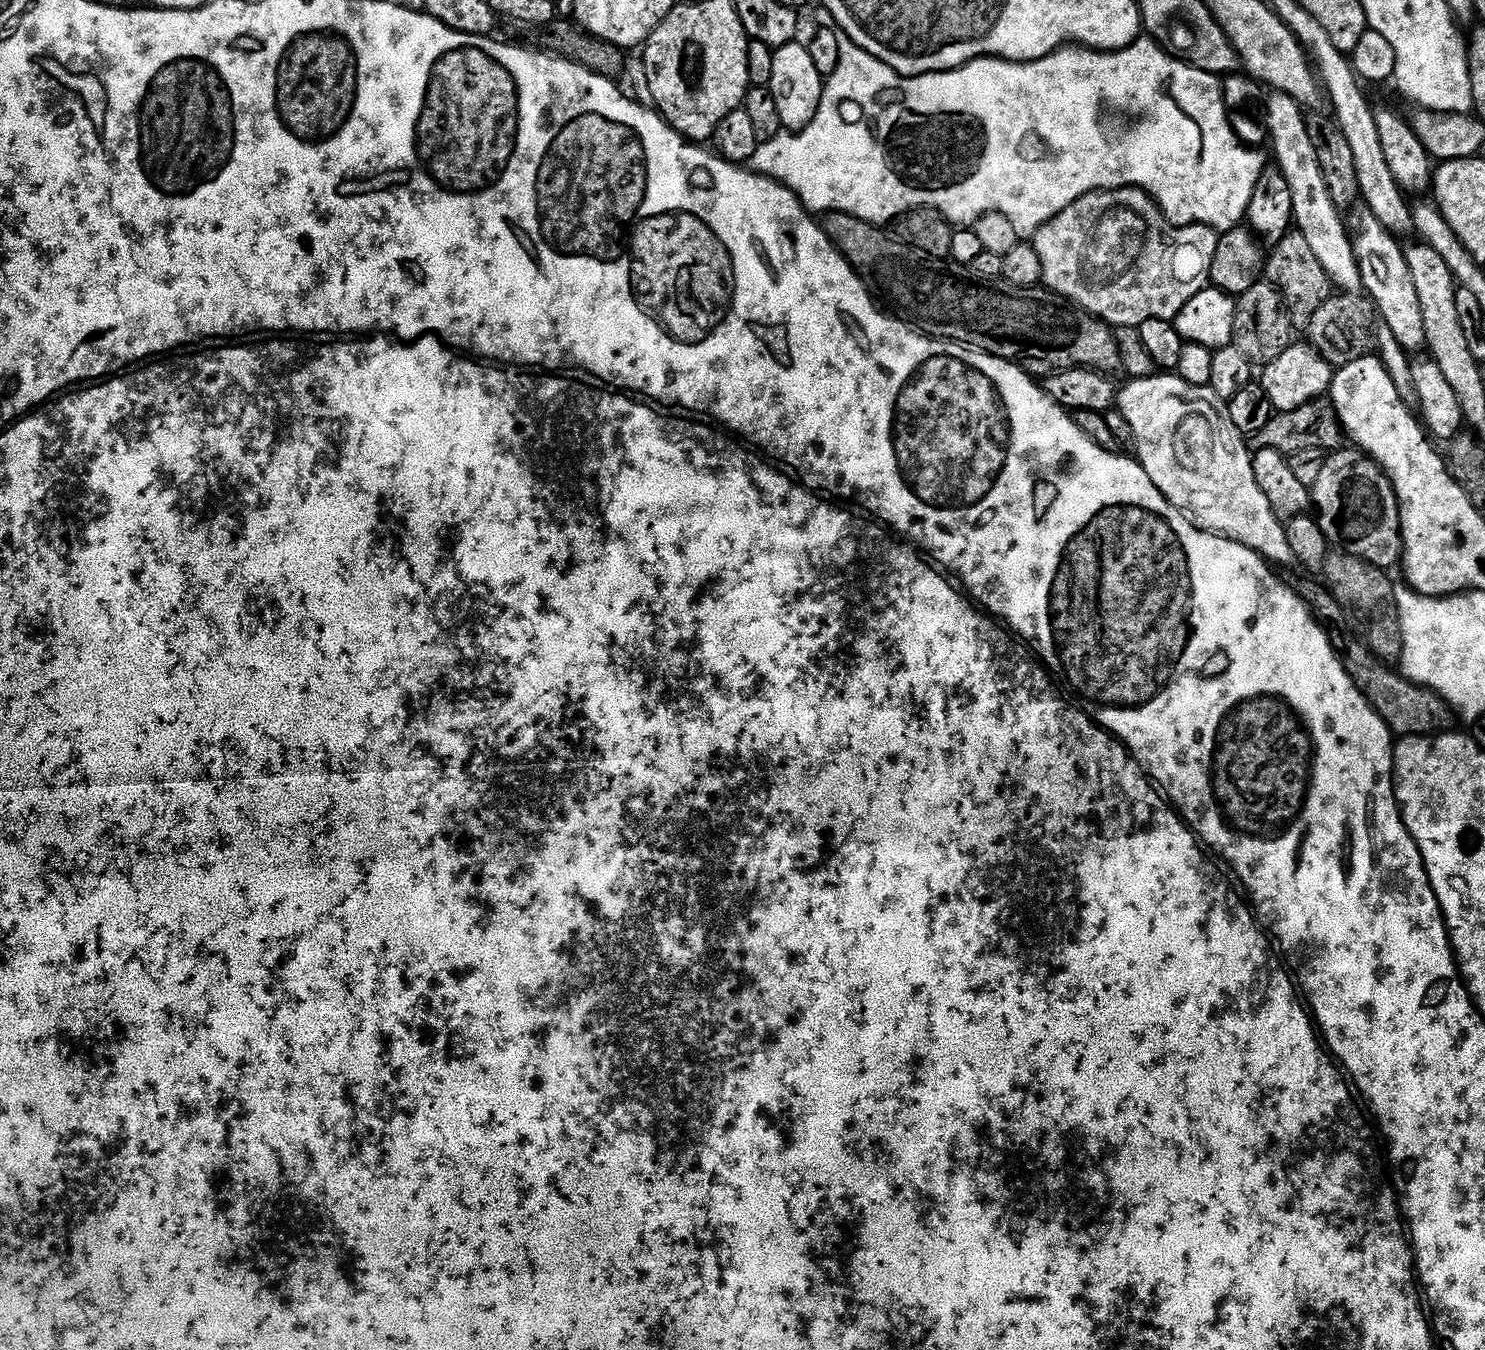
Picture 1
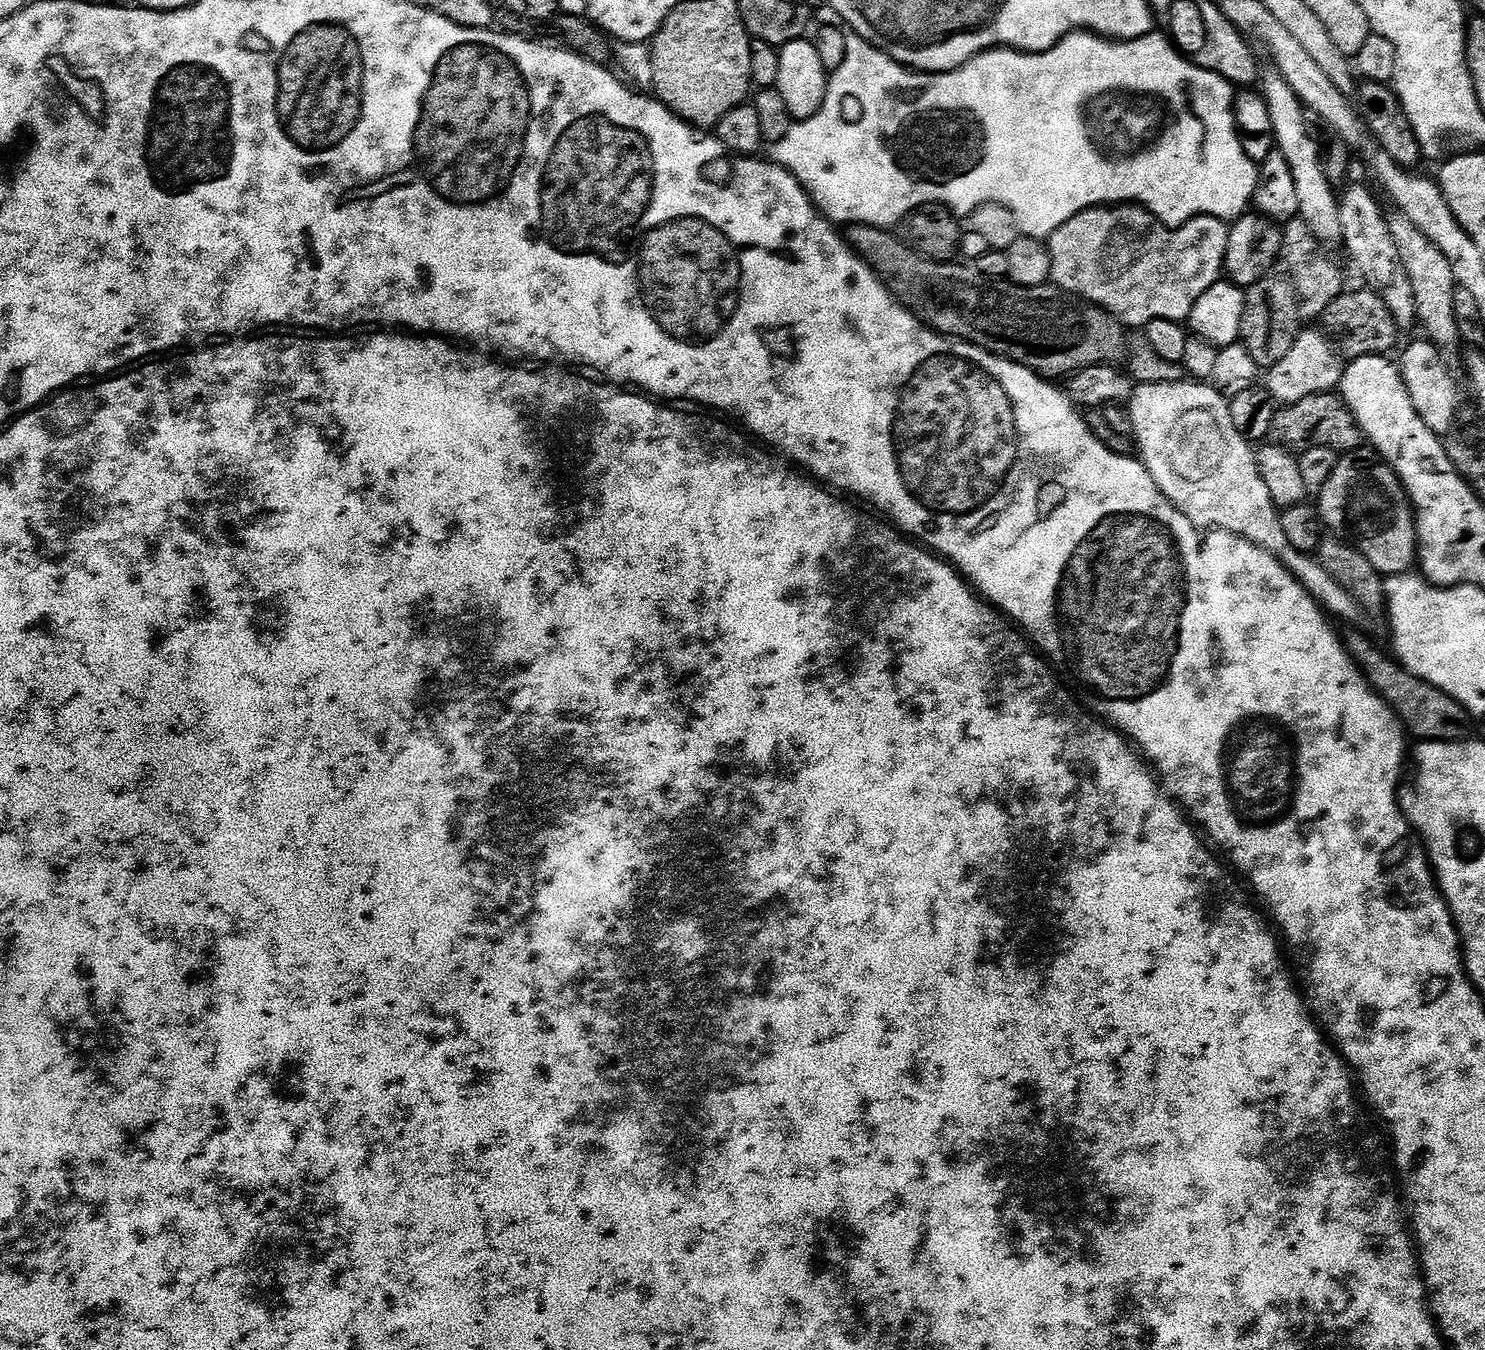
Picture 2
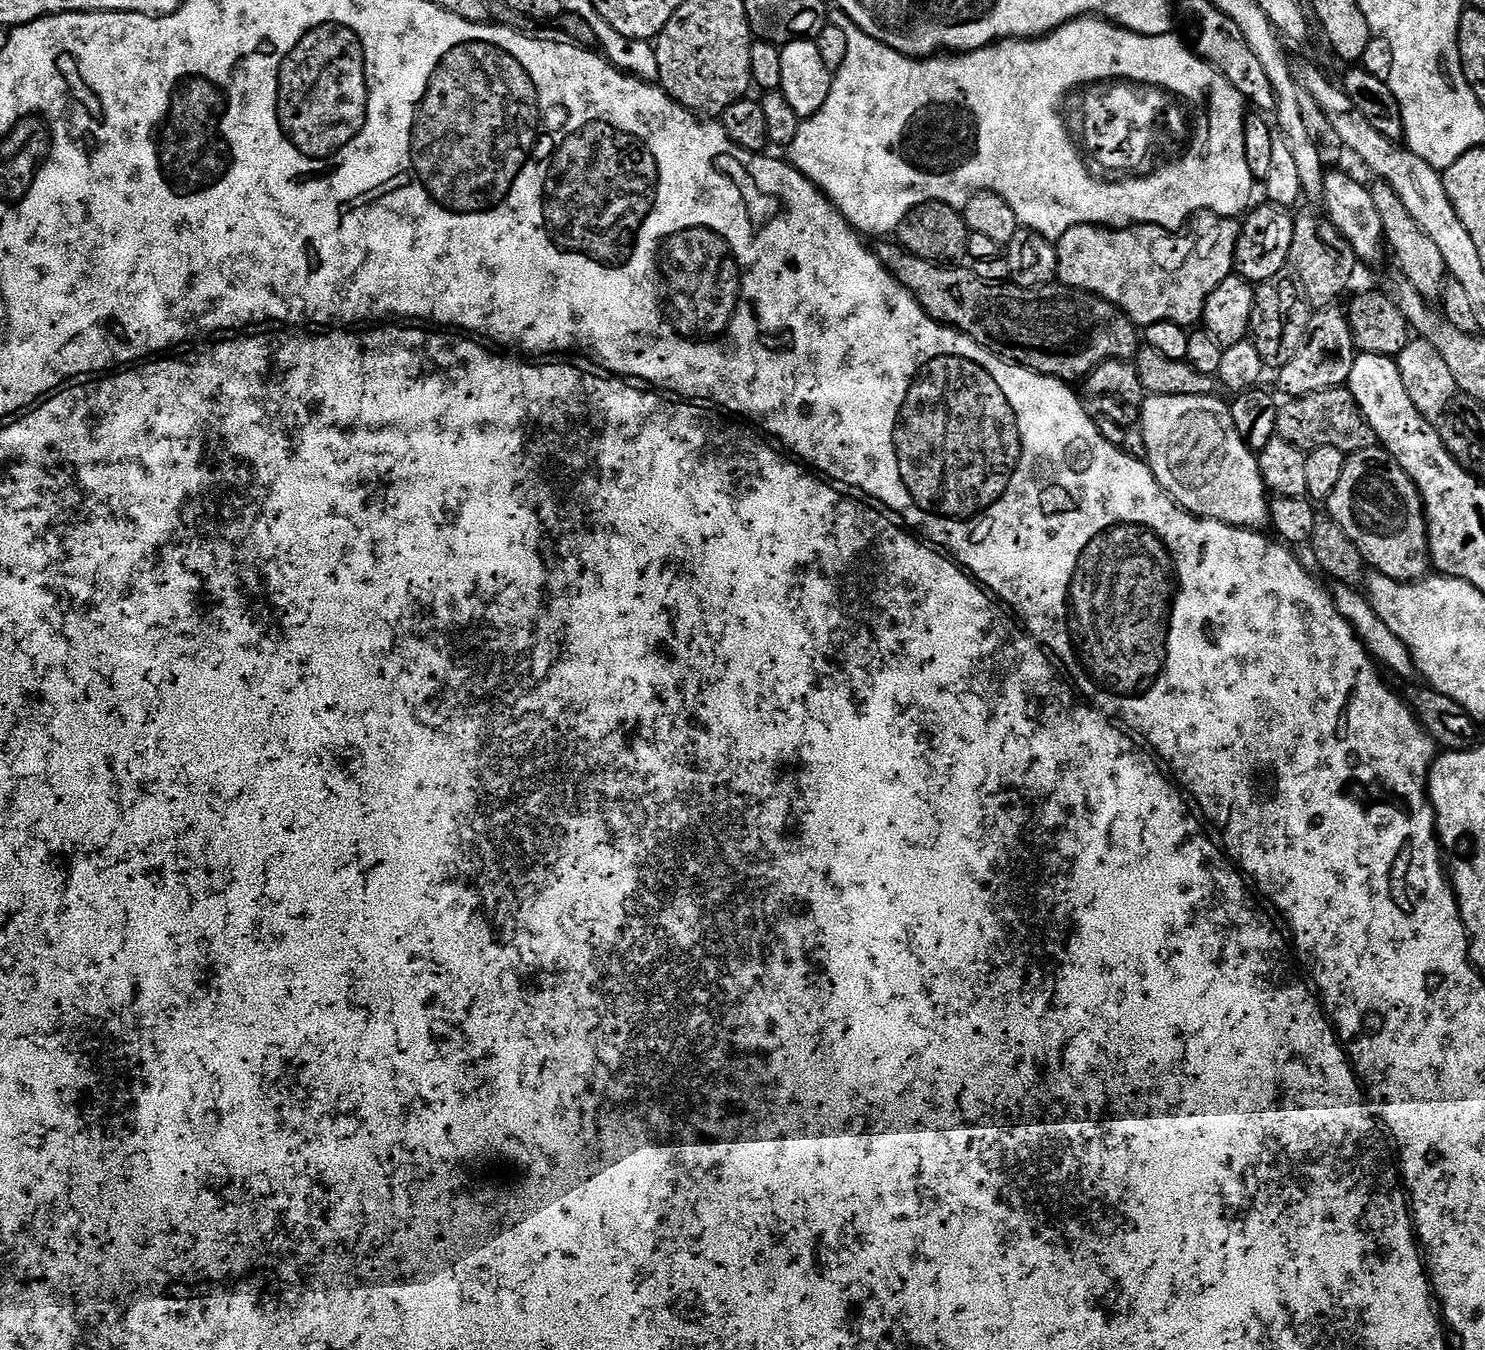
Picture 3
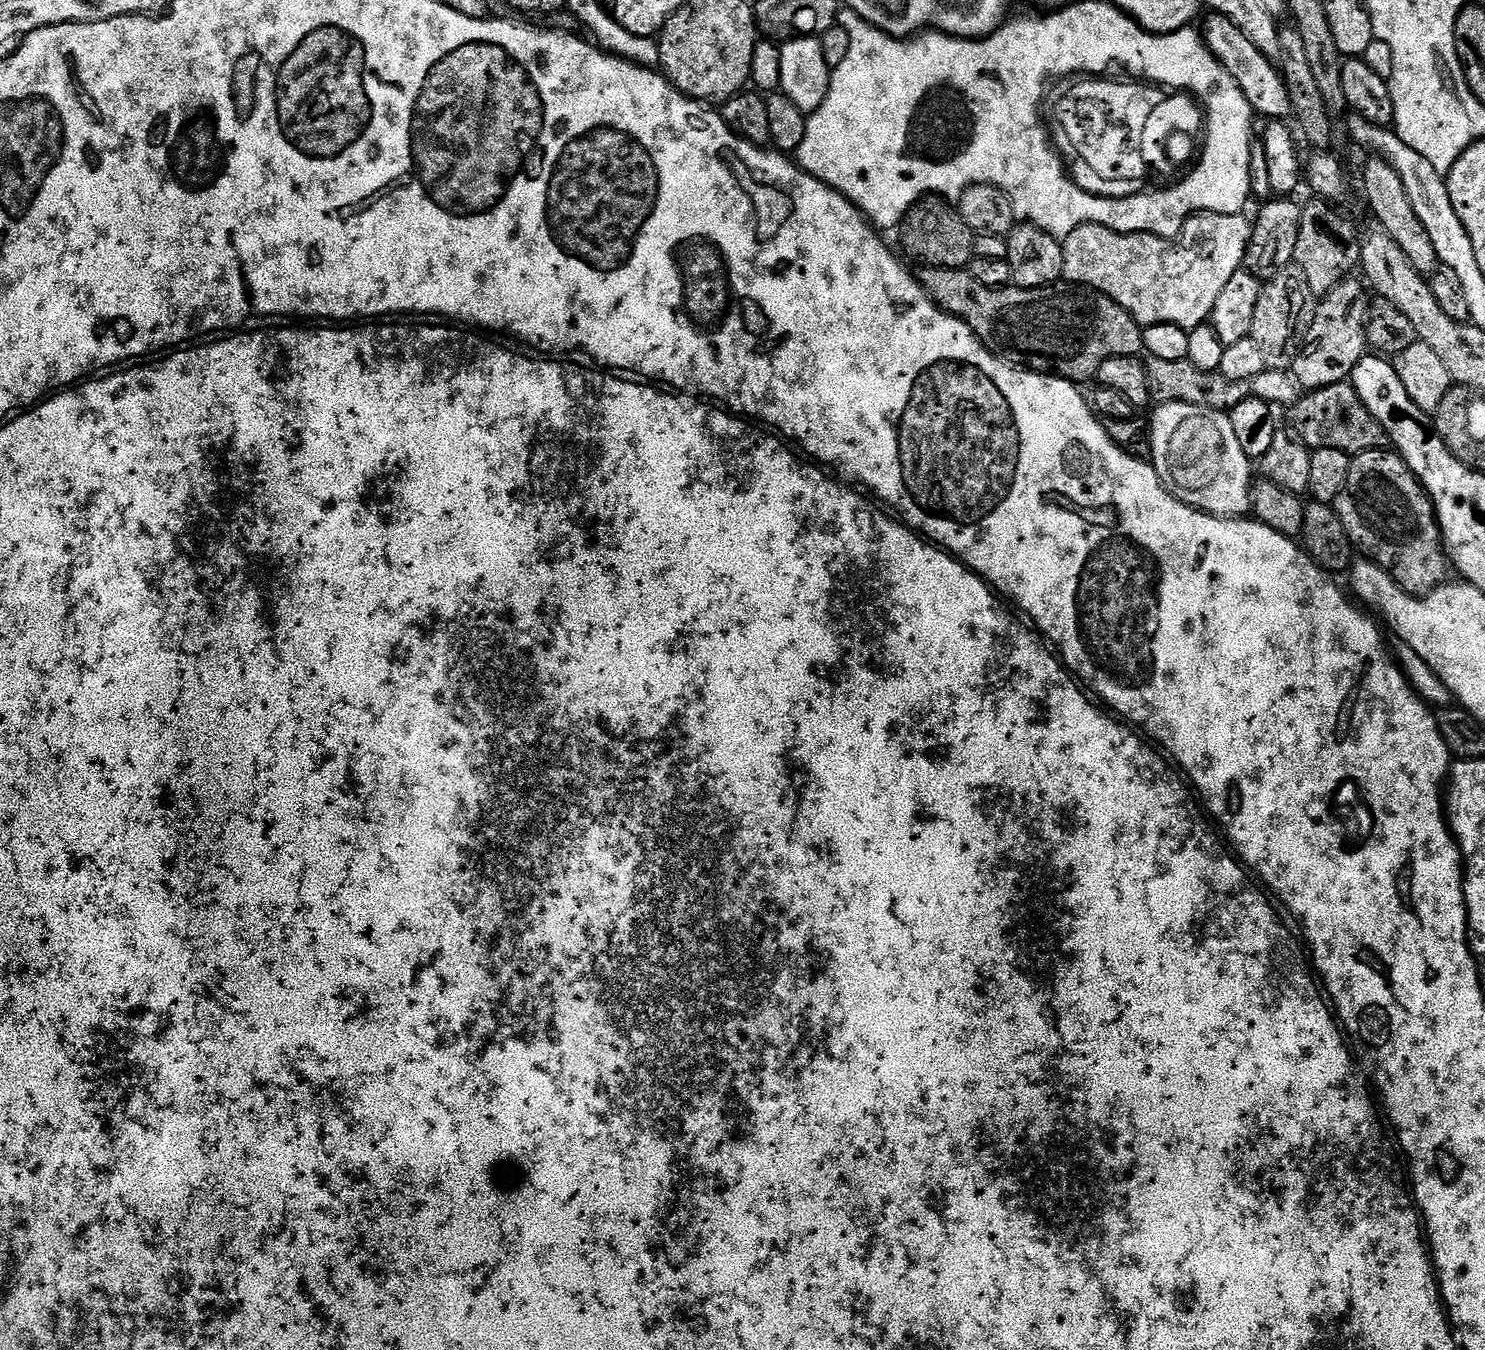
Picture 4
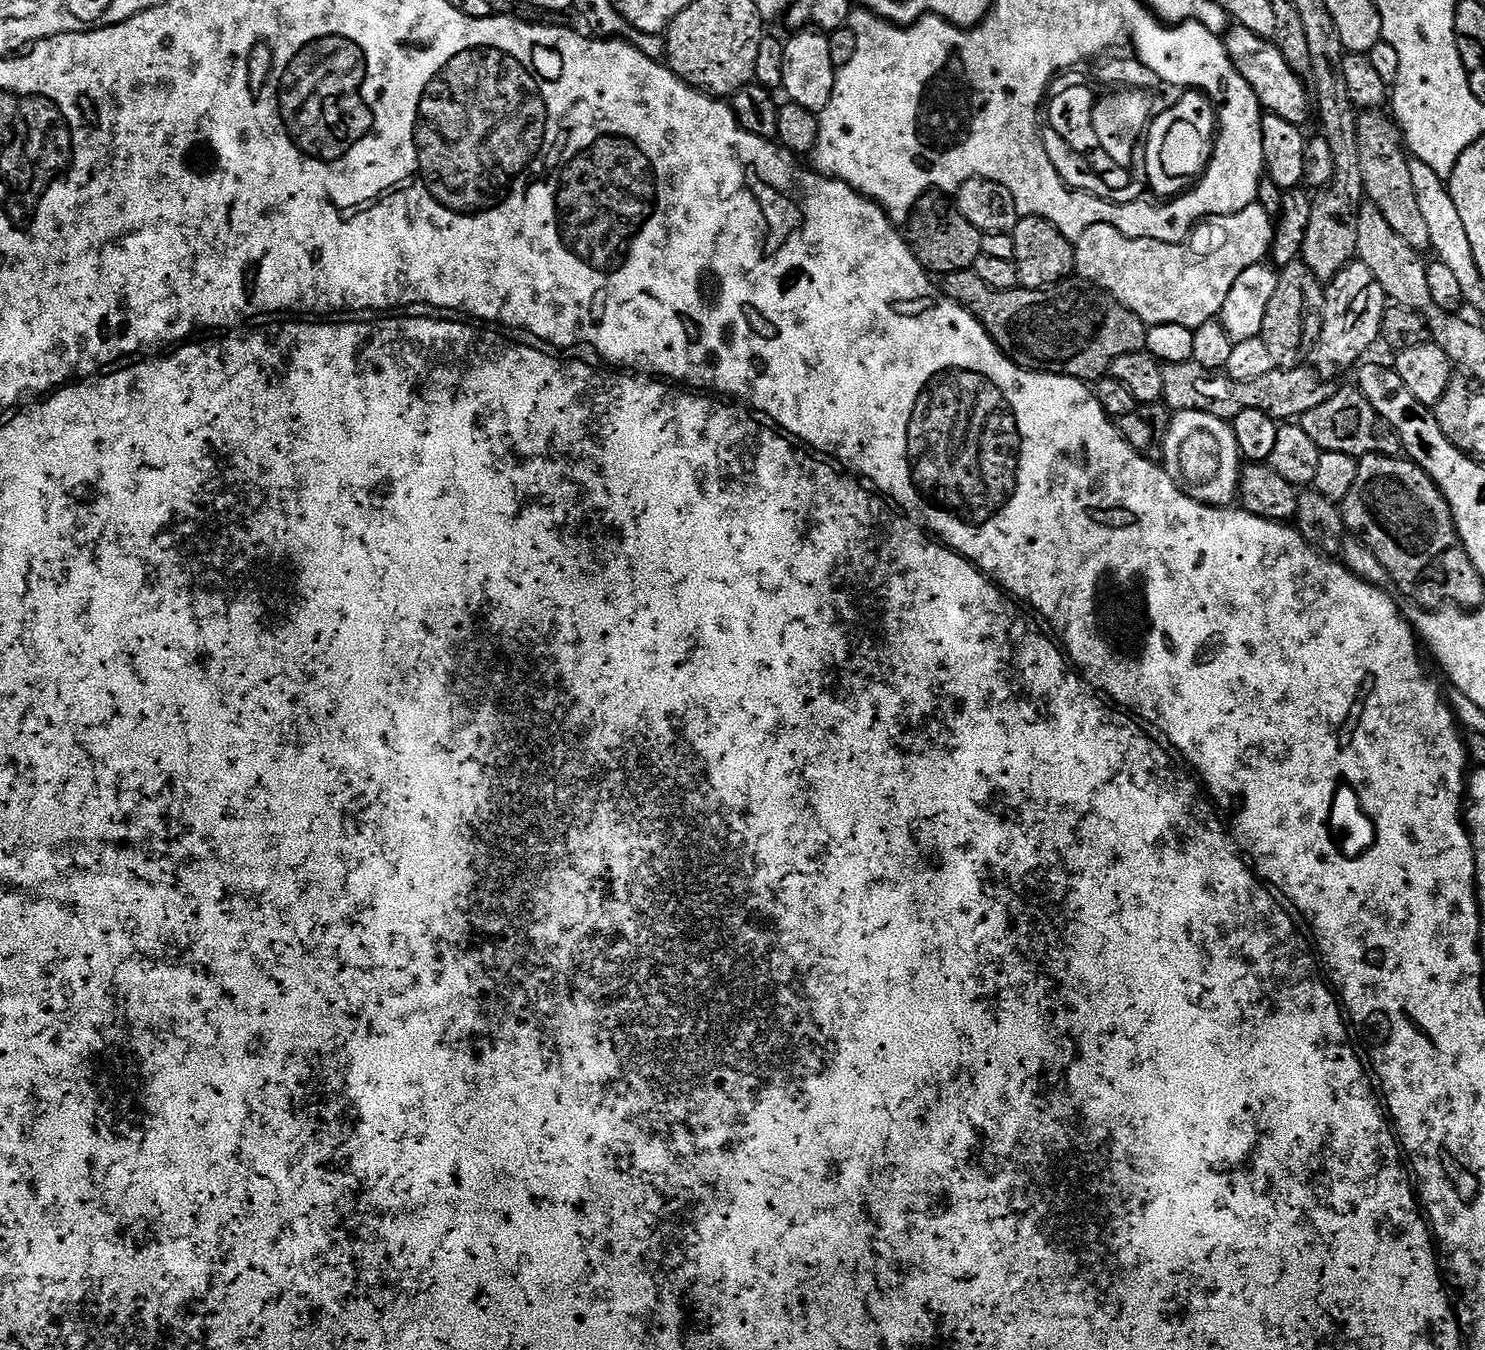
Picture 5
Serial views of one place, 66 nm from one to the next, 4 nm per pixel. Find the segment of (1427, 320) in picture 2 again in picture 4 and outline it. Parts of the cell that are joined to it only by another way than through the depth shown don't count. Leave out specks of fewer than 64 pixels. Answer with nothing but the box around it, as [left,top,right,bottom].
[1364,158,1441,278]

